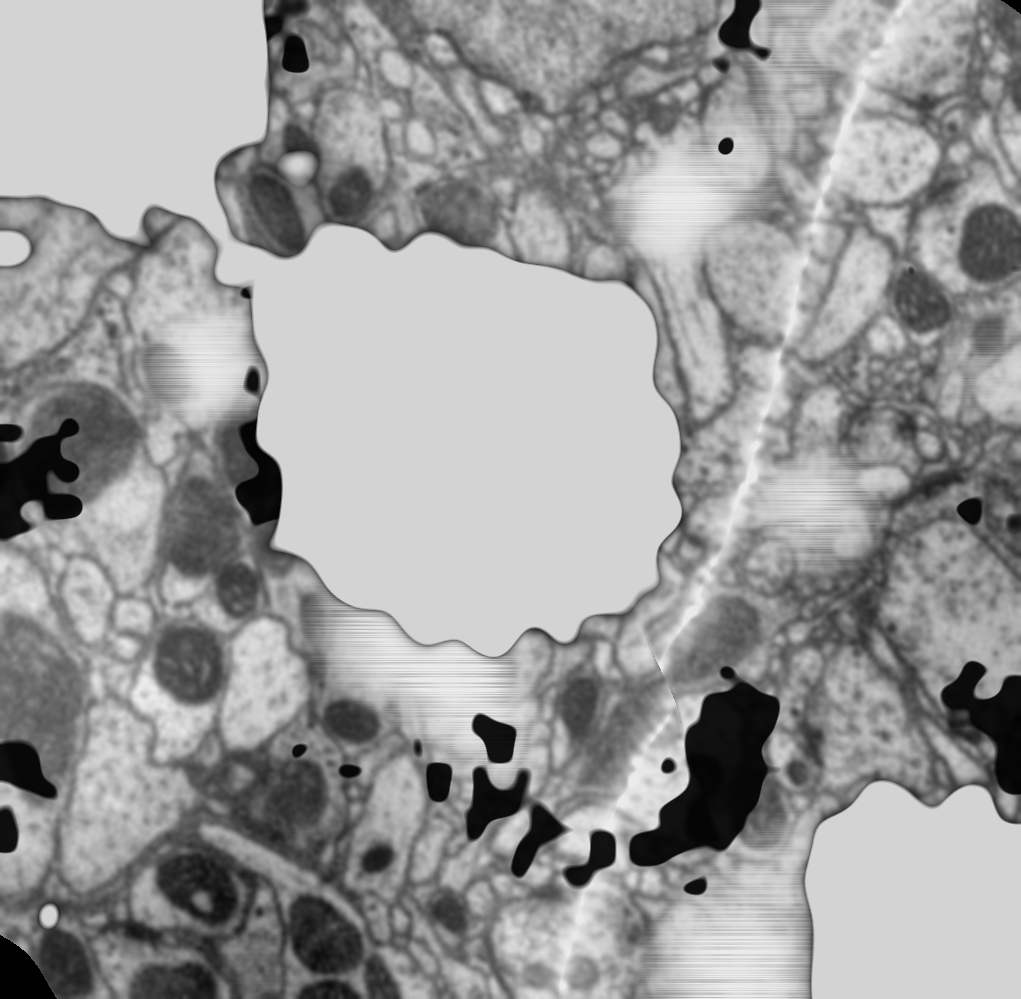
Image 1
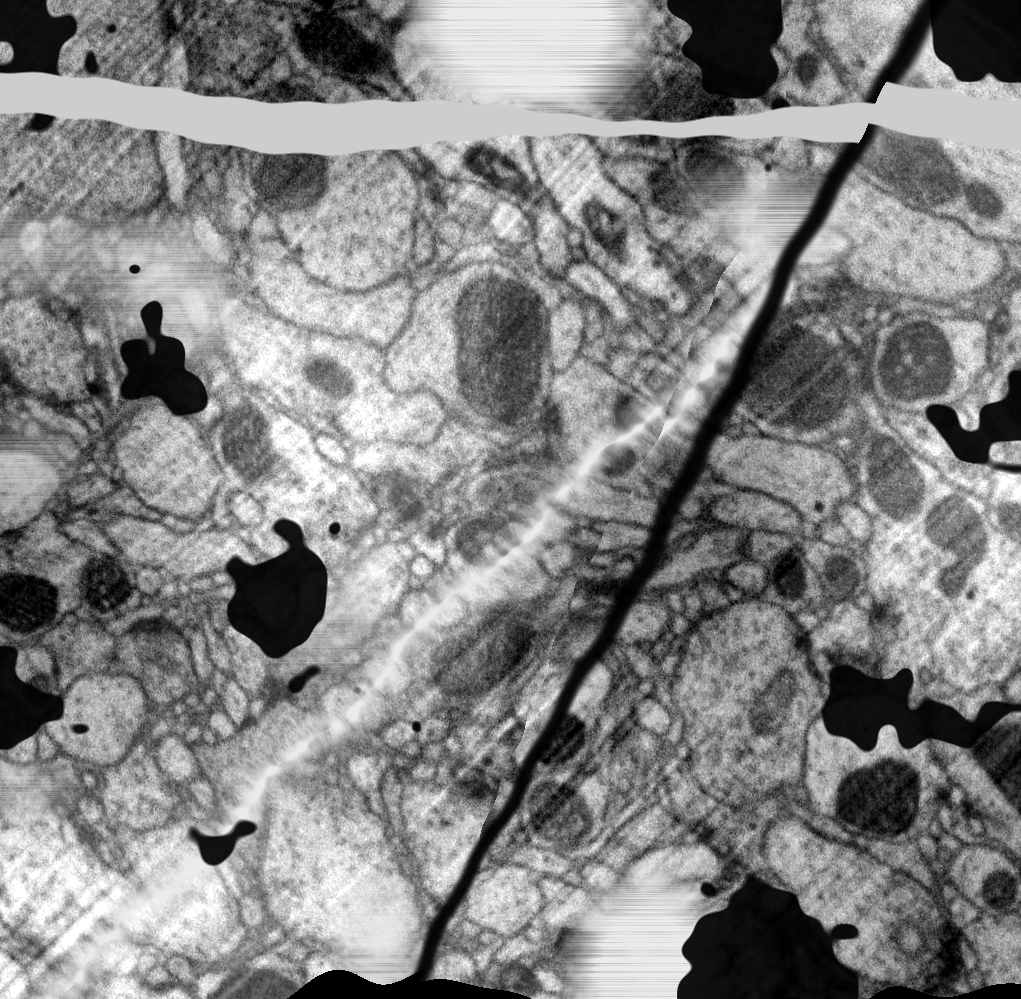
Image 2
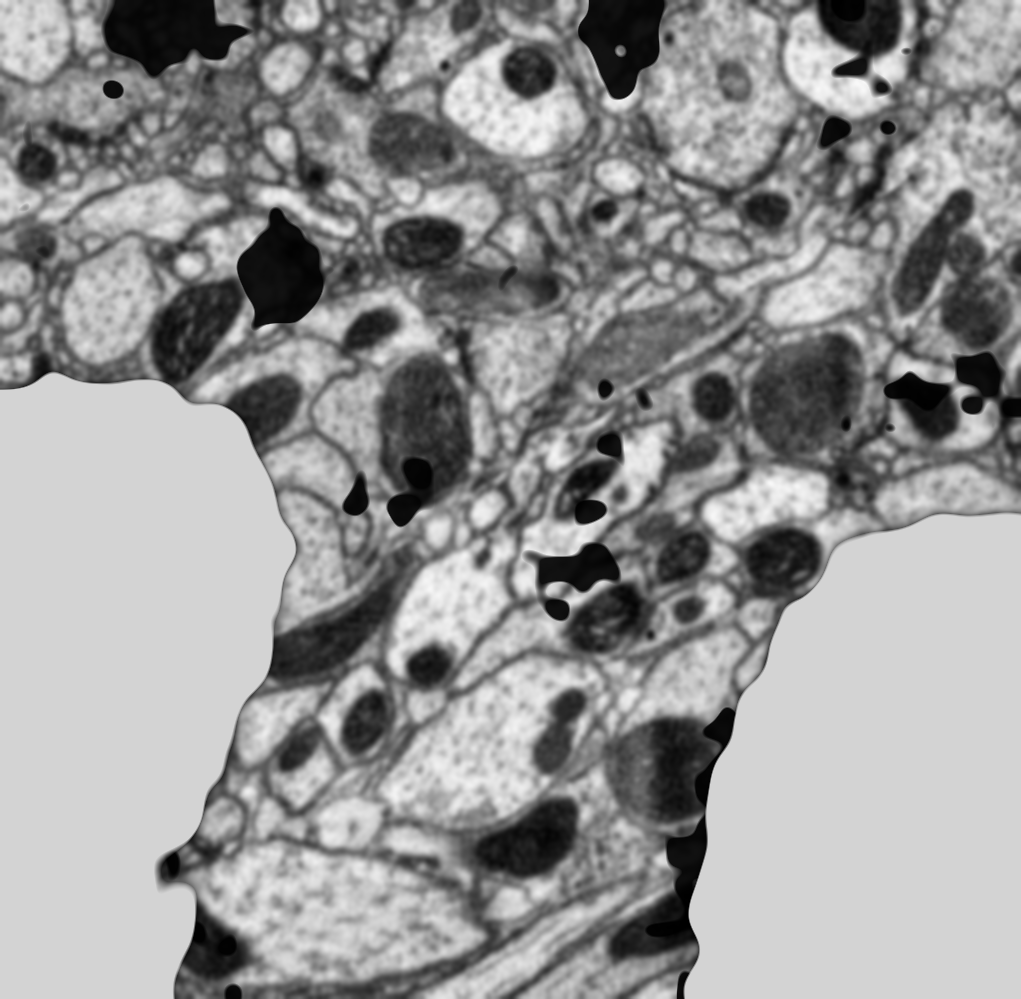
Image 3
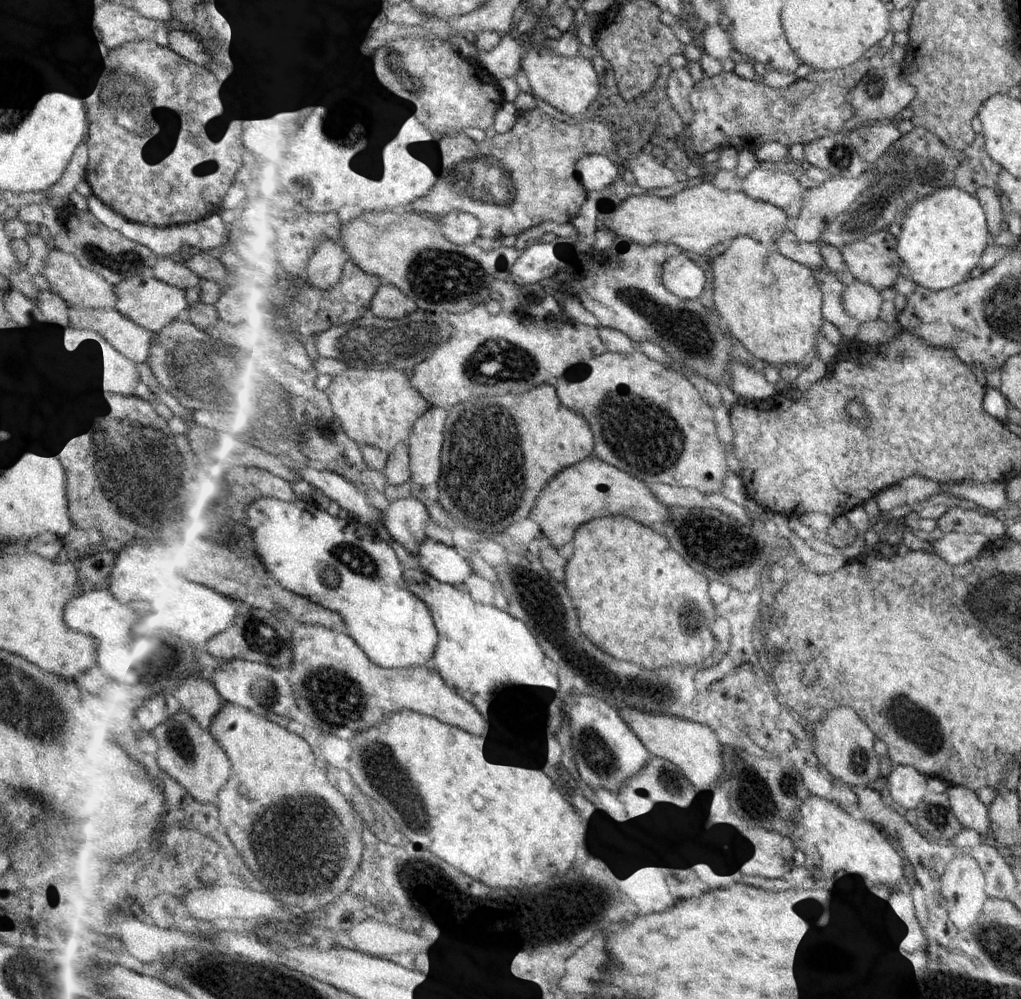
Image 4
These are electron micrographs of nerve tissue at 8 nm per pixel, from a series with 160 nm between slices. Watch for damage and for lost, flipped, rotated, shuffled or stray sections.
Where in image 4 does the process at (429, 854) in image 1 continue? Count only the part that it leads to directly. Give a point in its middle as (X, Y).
(120, 333)

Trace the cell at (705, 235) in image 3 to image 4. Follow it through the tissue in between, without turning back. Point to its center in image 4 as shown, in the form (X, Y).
(144, 301)

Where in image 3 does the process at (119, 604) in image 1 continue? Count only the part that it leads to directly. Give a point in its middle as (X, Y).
(756, 617)

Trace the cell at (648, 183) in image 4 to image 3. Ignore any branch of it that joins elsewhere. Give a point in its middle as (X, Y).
(212, 163)

